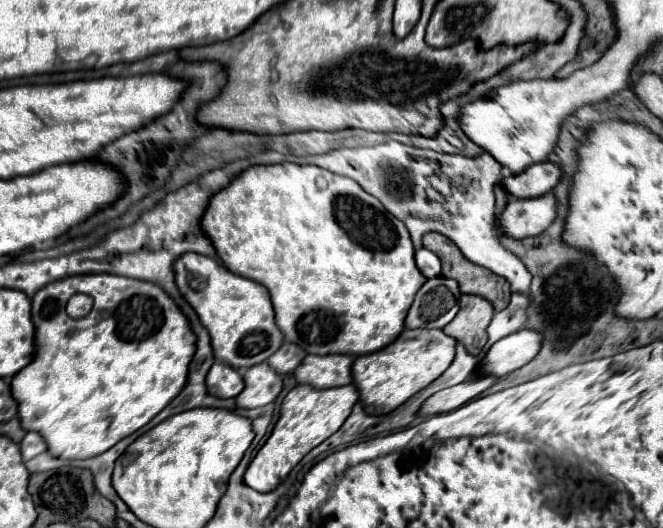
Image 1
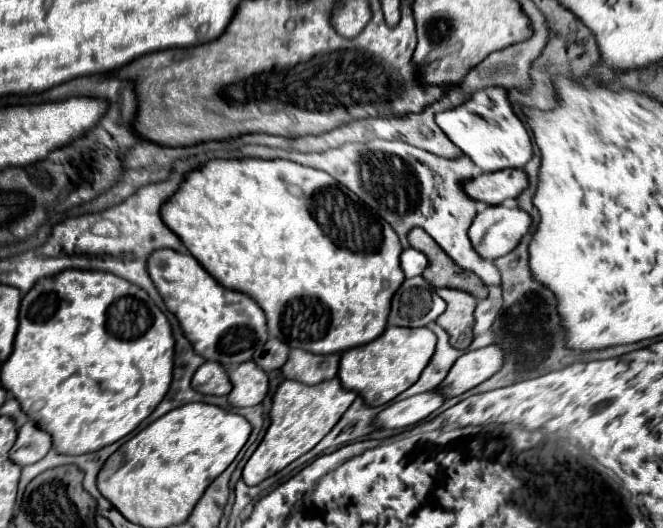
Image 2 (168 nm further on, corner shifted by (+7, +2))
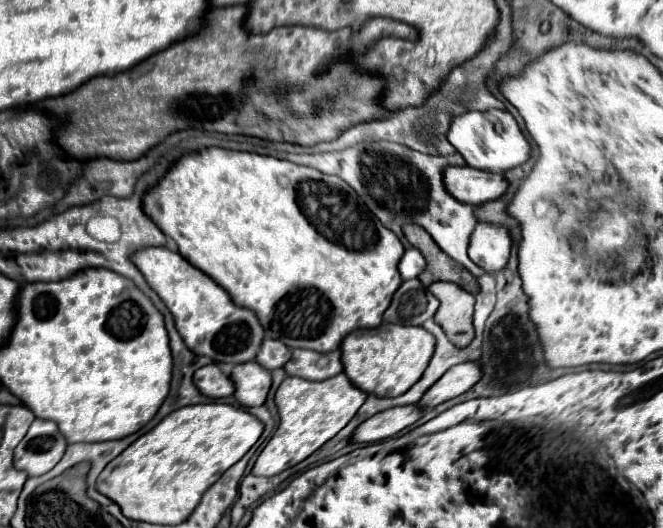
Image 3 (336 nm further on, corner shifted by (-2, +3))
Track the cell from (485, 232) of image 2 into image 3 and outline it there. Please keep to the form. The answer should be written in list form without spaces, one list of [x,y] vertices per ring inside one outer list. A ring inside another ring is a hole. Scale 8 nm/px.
[[[479,222],[471,234],[469,256],[487,272],[497,272],[509,260],[513,238],[509,228],[491,222]]]

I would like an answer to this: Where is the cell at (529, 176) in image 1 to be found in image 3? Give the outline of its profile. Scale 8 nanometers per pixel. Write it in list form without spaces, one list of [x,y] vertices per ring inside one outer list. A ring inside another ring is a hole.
[[[471,166],[445,168],[443,180],[447,184],[447,190],[457,200],[471,206],[481,206],[485,202],[501,198],[509,186],[501,174],[483,172]]]

